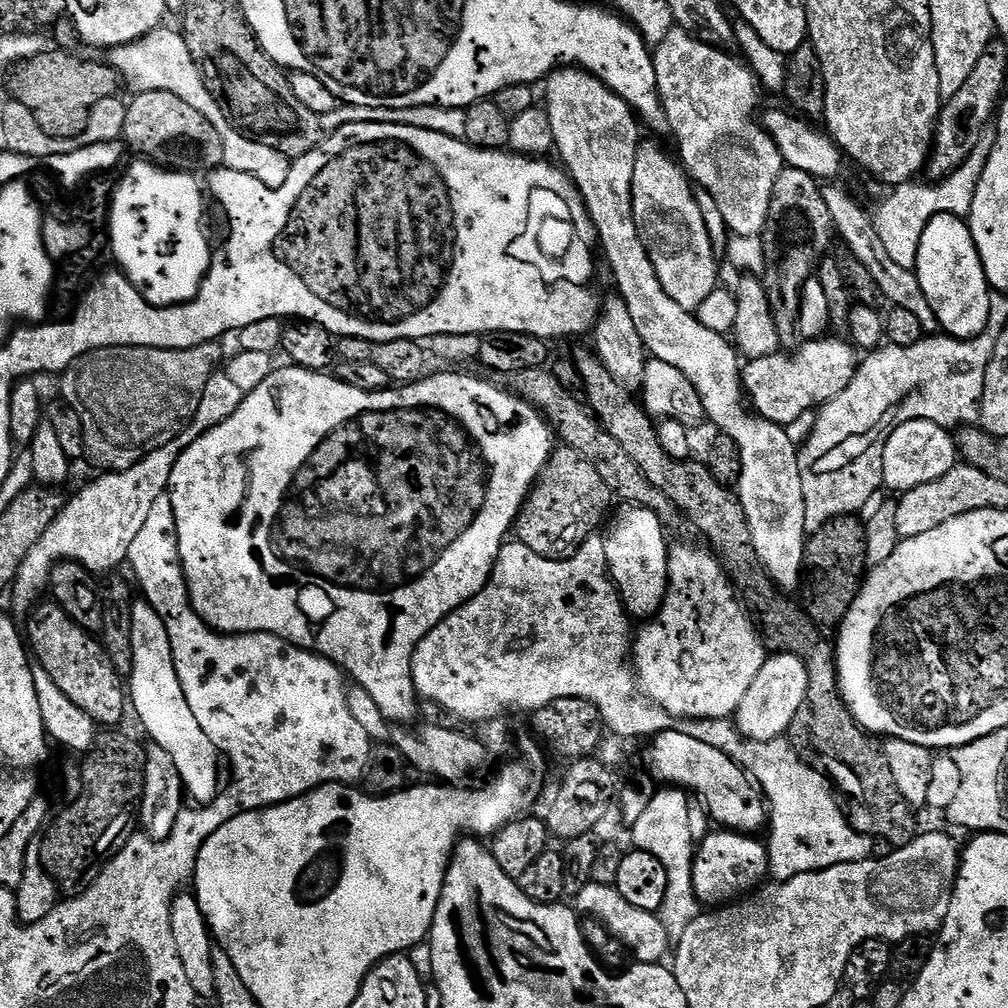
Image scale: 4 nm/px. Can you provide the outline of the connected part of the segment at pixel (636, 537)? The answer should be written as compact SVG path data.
M624 504L616 514L608 532L604 545L608 572L616 584L625 611L631 617L646 620L655 617L668 589L668 541L666 530L660 519L649 508L640 505Z

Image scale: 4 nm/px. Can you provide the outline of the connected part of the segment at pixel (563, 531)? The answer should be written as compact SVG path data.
M557 447L520 509L514 525L515 539L548 560L568 560L599 529L596 527L604 515L609 515L612 500L612 487L578 450Z

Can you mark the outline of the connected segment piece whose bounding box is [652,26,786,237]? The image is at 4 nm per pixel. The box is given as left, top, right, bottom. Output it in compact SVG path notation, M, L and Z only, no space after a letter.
M673 26L668 31L664 41L655 49L652 61L656 67L656 89L660 92L668 128L680 143L679 163L699 187L710 192L725 218L729 233L759 237L770 214L774 182L778 182L778 174L786 165L772 135L757 117L756 120L752 117L756 112L758 93L755 73L743 59L735 60L728 50L708 44L679 26Z

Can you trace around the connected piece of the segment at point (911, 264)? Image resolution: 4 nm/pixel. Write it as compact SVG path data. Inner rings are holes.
M981 138L976 143L976 149L950 175L932 182L936 184L920 184L921 182L897 184L889 191L892 193L877 206L876 212L874 208L878 238L882 238L882 246L886 246L886 254L890 254L890 258L894 258L898 266L915 269L918 246L922 242L922 234L930 218L938 214L967 217L972 209L976 187L982 178L982 170L988 161L988 149L987 141Z

